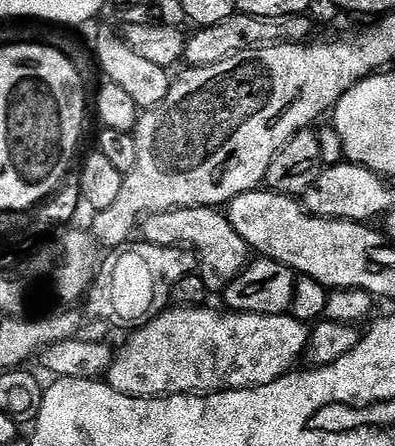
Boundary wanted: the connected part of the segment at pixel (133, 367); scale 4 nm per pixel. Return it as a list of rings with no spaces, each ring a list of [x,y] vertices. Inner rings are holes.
[[[171,305],[166,310],[161,311],[154,319],[141,324],[126,339],[126,344],[122,348],[117,348],[113,356],[108,372],[108,382],[111,387],[115,387],[120,393],[133,395],[139,399],[153,399],[155,397],[169,397],[171,395],[196,395],[199,393],[213,393],[216,391],[240,391],[243,387],[263,387],[272,381],[279,379],[281,375],[287,374],[295,366],[298,358],[303,358],[307,350],[311,328],[303,320],[290,313],[281,315],[251,315],[237,309],[231,310],[231,315],[225,315],[222,311],[217,311],[214,307],[202,307],[206,305]]]

